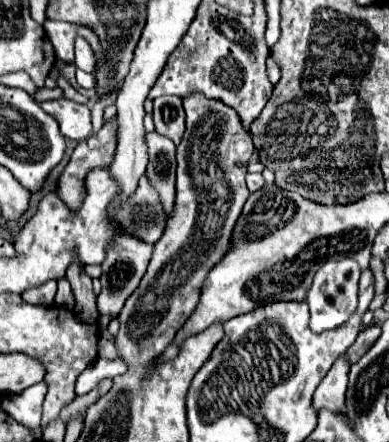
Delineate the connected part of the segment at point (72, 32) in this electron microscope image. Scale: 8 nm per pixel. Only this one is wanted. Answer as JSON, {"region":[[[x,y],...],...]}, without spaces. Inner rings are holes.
{"region":[[[45,20],[43,24],[49,40],[53,42],[55,46],[55,52],[59,54],[59,58],[67,64],[73,64],[73,44],[75,44],[75,38],[85,38],[91,46],[91,50],[95,52],[95,56],[101,56],[103,54],[103,48],[101,48],[101,40],[99,36],[87,28],[87,26],[79,26],[79,24],[69,24],[69,22],[55,22],[55,20]]]}

